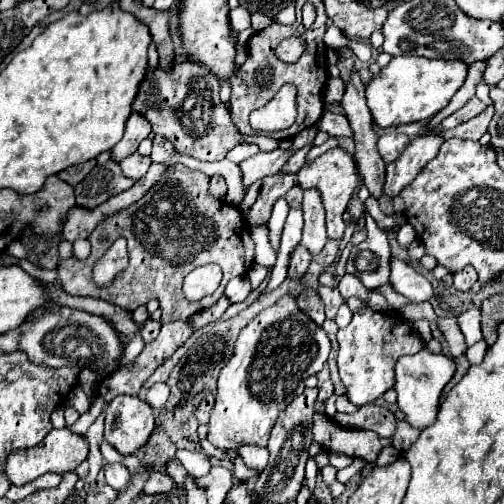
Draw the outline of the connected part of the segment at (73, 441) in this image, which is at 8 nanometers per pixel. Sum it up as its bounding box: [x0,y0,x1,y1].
[6,428,88,486]

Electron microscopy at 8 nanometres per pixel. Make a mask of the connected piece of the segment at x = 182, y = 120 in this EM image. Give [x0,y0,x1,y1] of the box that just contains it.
[132,60,280,160]

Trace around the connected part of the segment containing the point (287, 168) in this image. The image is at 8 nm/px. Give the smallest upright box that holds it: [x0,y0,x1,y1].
[284,144,312,174]

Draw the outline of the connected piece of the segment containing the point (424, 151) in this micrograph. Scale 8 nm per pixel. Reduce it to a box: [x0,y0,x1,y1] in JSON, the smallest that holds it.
[384,130,444,198]

